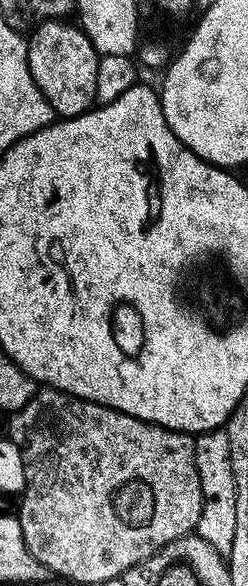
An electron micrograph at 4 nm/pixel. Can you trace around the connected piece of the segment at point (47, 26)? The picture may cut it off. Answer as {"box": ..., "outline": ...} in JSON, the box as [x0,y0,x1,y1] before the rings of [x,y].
{"box":[28,20,98,118],"outline":[[[69,20],[42,22],[28,35],[29,71],[33,82],[51,104],[54,115],[74,118],[94,105],[98,53],[80,25]]]}

